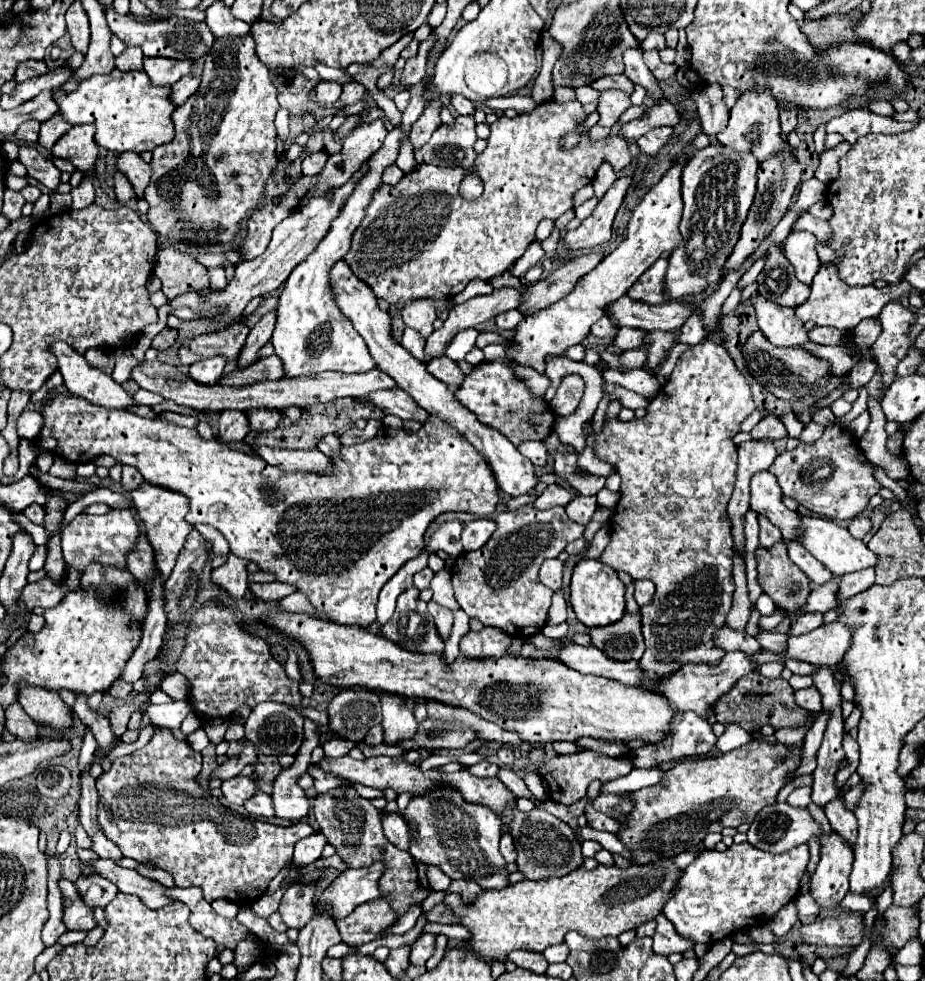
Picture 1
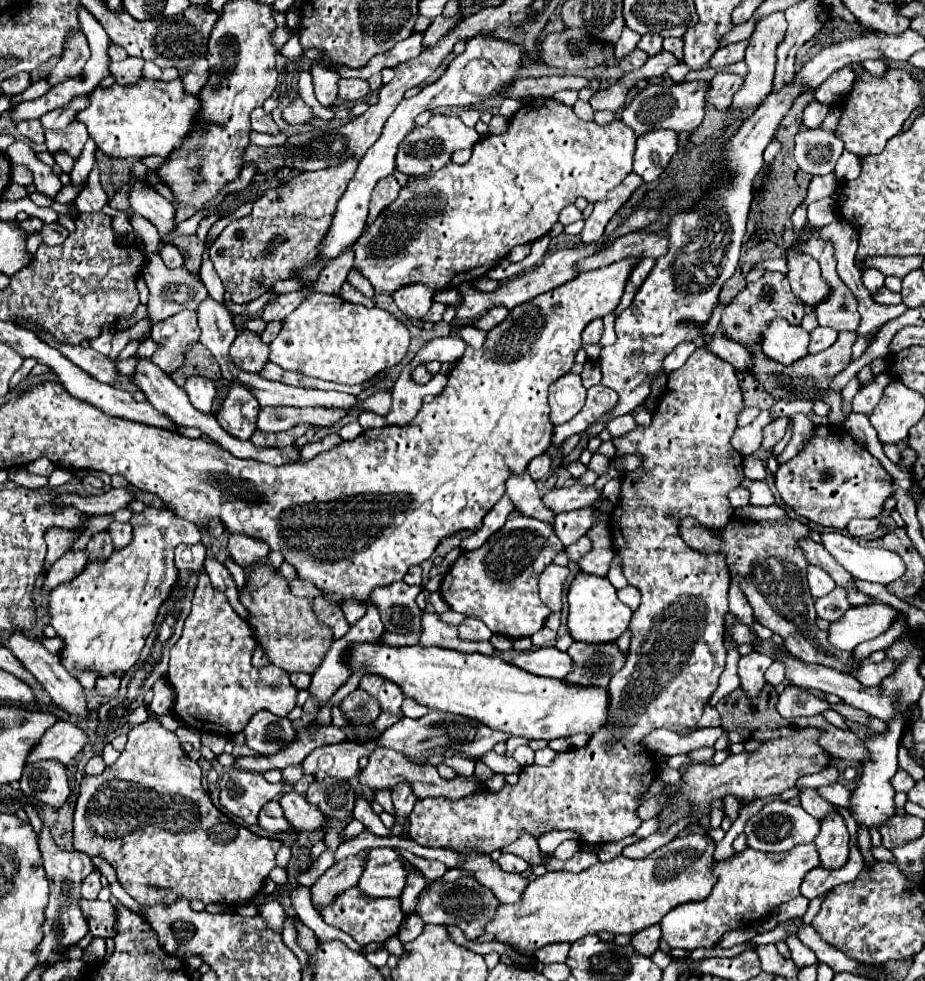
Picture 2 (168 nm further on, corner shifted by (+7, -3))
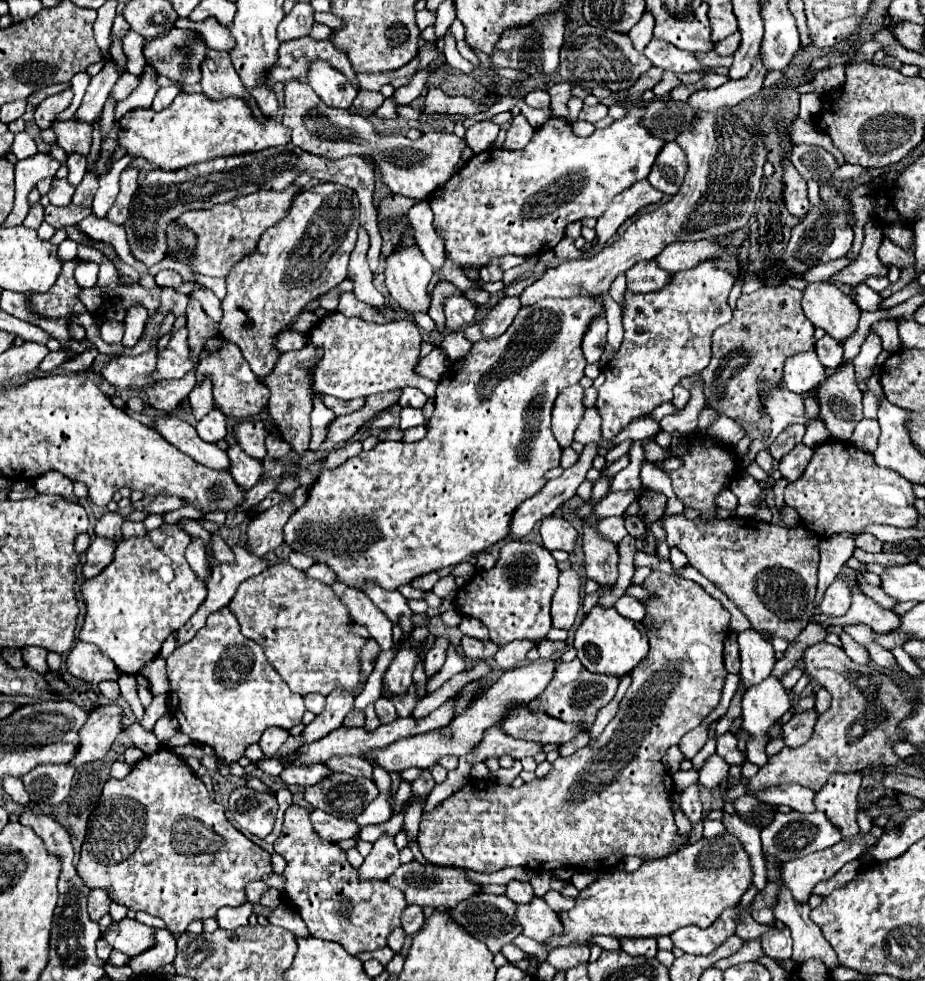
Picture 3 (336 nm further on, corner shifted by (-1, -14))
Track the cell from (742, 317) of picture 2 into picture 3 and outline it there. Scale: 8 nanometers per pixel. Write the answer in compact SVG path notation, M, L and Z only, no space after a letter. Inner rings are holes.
M780 284L776 288L766 286L752 294L742 294L736 302L734 318L714 332L712 360L708 368L696 376L686 376L682 386L690 388L692 380L704 378L704 394L708 406L740 422L760 420L762 380L782 382L784 360L796 352L812 350L816 344L814 326L804 316L800 300L802 292L788 284Z

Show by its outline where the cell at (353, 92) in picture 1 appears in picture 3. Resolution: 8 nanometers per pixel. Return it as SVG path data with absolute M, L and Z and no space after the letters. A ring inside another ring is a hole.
M358 90L358 96L354 98L354 108L356 110L366 110L374 112L380 104L384 102L384 96L380 92L370 92L370 90Z

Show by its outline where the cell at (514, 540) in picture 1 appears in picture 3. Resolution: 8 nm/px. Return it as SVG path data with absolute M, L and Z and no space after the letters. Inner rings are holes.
M510 540L500 548L500 556L490 570L476 570L474 578L456 590L454 608L460 616L478 618L498 646L512 640L532 640L540 644L552 628L550 600L558 586L556 560L552 552L538 542Z

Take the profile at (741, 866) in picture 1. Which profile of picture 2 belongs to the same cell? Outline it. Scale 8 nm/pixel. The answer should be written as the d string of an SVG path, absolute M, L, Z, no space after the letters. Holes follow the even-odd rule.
M814 843L796 845L786 853L760 853L756 849L746 849L726 861L718 861L714 865L718 883L714 885L710 897L706 901L674 907L660 923L662 939L670 947L682 947L688 951L712 947L726 931L756 923L768 917L776 905L798 897L804 875L816 867L820 867L820 855L816 853Z

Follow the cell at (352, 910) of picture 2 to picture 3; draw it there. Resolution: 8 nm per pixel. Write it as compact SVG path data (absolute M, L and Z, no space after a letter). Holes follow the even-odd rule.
M292 804L286 810L284 826L274 842L274 850L288 862L284 870L286 886L282 896L286 902L290 898L290 906L302 916L312 936L334 940L354 956L358 952L384 948L390 932L402 926L400 916L406 908L404 894L398 888L392 888L386 880L358 880L356 868L346 860L346 852L316 836L306 808Z

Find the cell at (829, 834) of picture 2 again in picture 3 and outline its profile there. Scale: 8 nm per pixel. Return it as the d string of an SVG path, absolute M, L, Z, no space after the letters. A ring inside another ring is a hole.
M836 774L828 778L824 790L816 792L816 808L840 830L842 840L854 840L860 832L856 822L860 774Z

